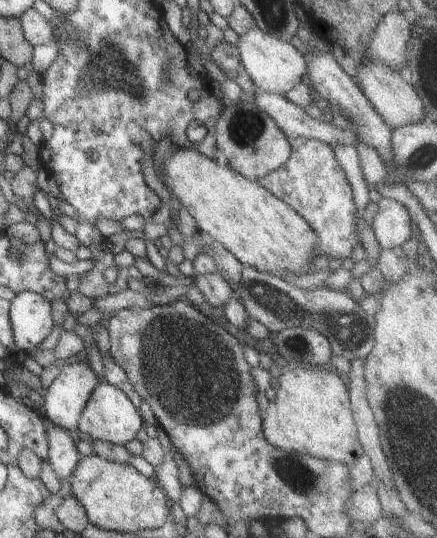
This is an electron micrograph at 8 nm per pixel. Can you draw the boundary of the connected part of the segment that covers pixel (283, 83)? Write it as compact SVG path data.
M255 26L238 36L235 46L245 74L249 76L255 88L266 93L283 95L300 82L303 74L306 74L306 64L301 53L287 41L279 40Z

